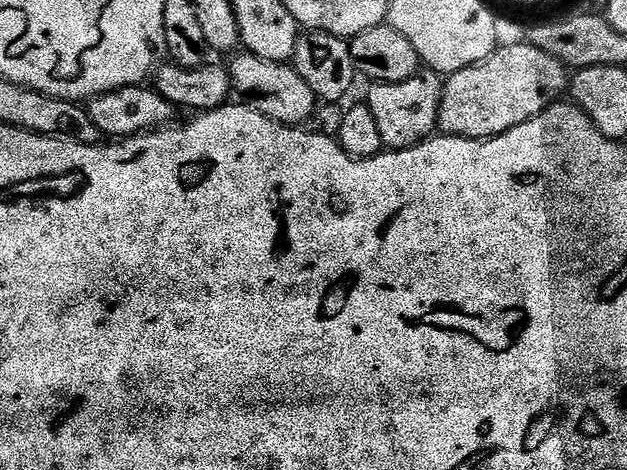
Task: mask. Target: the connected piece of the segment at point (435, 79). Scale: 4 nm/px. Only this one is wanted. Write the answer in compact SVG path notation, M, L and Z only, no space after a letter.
M425 69L423 74L401 82L378 82L369 85L366 104L374 114L378 133L388 150L405 150L417 146L425 138L437 133L436 121L444 82L441 75L435 74L432 70Z

